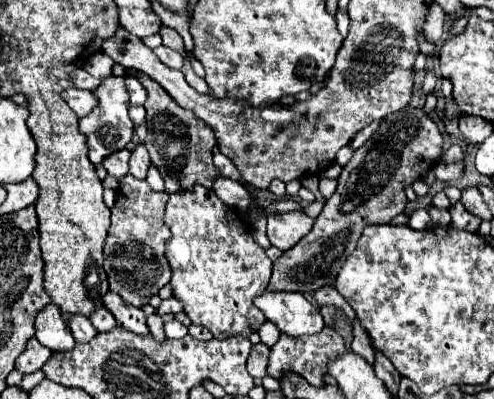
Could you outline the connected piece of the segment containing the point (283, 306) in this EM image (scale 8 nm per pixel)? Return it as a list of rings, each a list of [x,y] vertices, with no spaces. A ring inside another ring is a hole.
[[[266,292],[254,300],[254,306],[288,336],[318,334],[324,328],[318,306],[310,304],[300,292]]]

